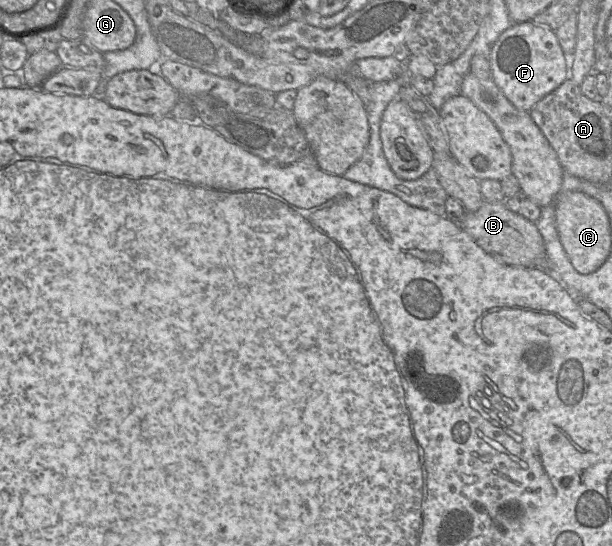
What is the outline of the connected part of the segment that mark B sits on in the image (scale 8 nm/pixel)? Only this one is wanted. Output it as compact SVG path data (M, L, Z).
M484 201L475 212L467 212L459 225L486 253L510 266L546 270L546 248L536 224L509 208L504 202Z

